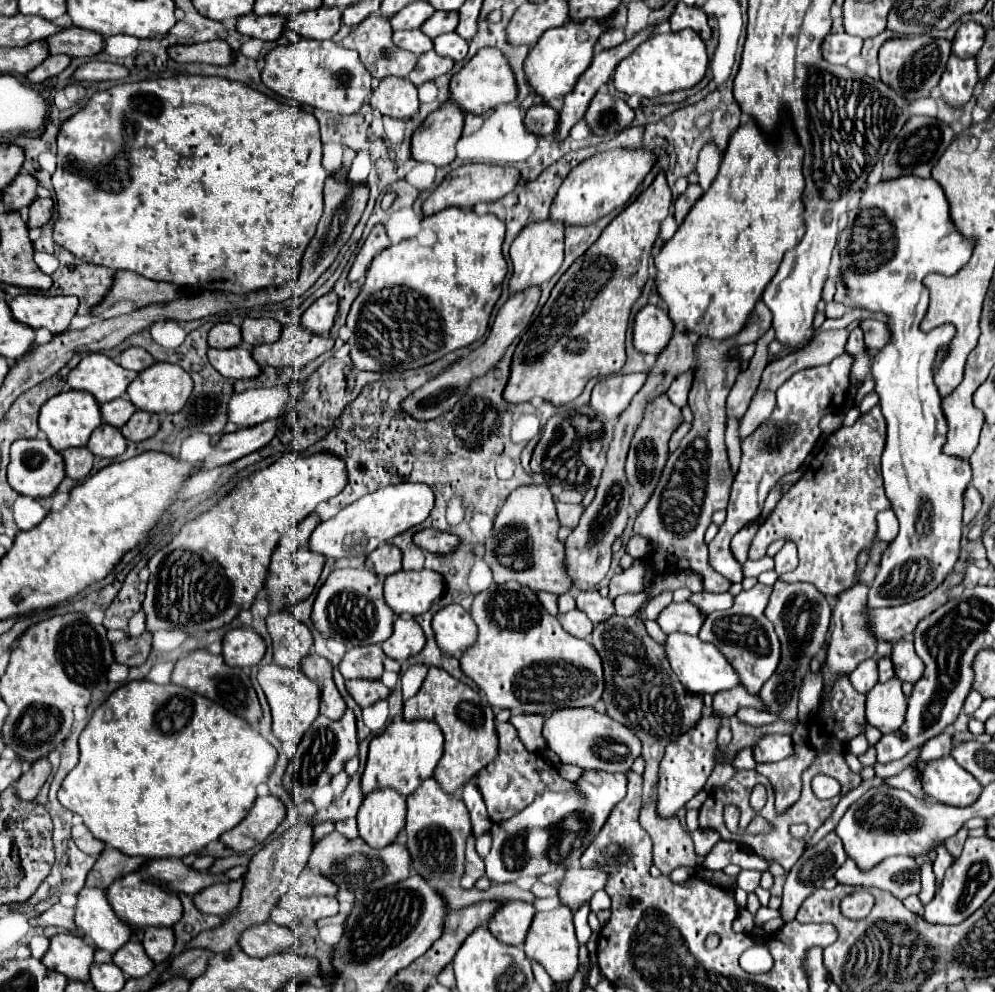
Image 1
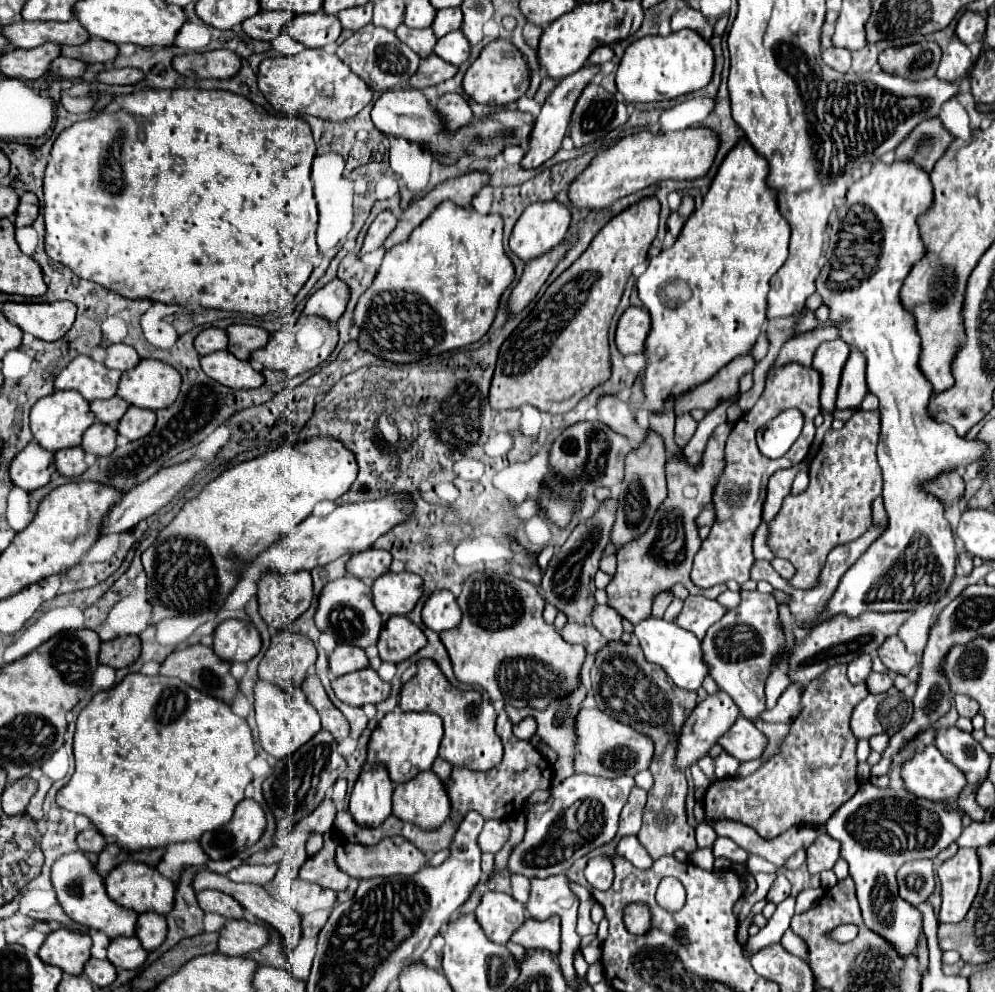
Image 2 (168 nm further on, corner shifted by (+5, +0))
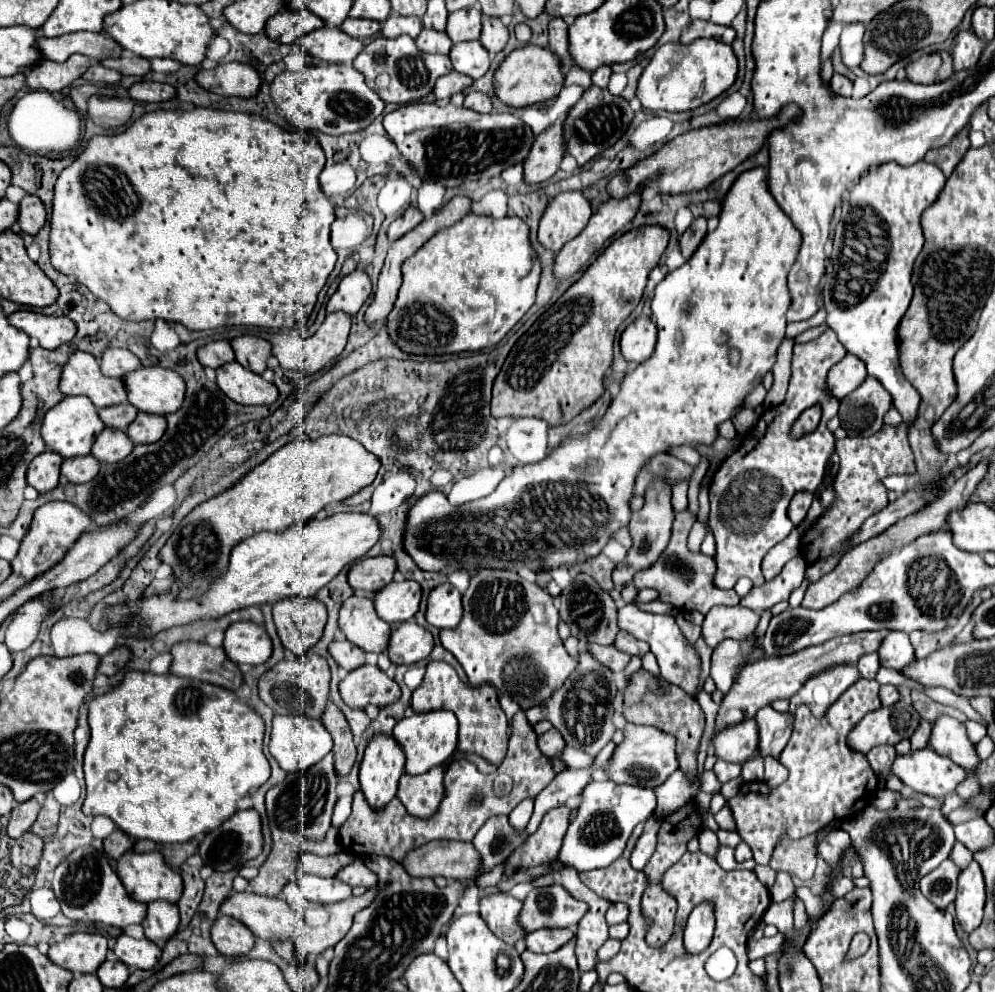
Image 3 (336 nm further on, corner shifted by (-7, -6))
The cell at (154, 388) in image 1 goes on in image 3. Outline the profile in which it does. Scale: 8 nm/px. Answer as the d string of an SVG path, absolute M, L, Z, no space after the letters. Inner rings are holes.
M140 367L124 377L128 401L144 413L170 415L182 407L186 385L178 373L164 367Z

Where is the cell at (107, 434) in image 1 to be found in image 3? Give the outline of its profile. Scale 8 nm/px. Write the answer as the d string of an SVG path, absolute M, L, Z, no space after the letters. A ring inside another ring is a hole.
M106 427L94 441L92 455L100 463L118 463L124 457L128 457L134 449L134 443L128 439L128 435L120 429Z

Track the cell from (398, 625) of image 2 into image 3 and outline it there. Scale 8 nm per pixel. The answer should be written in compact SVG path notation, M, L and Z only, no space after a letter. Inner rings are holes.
M416 621L400 623L392 629L388 643L388 657L394 665L412 665L426 659L434 649L432 633Z

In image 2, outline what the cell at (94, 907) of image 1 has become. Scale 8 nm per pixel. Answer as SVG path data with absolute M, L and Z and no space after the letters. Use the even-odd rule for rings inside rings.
M72 851L70 855L62 855L56 859L56 863L52 865L52 885L60 907L72 921L90 929L104 931L110 939L134 935L138 913L130 911L128 907L116 907L116 903L108 899L104 879L98 875L96 867L82 851Z

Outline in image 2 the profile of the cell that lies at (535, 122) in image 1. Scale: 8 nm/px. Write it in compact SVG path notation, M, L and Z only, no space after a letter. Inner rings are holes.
M392 89L382 93L372 107L372 121L380 133L402 137L420 145L424 151L436 155L442 165L454 165L462 155L484 159L484 157L496 157L498 153L504 151L504 147L510 145L526 147L530 131L534 127L534 117L530 113L502 109L482 119L474 119L472 123L460 127L458 131L446 131L442 115L438 115L436 107L430 105L426 95L420 93L418 89Z

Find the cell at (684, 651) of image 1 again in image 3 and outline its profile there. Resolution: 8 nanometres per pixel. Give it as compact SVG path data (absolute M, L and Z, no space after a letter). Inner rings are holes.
M624 605L618 609L618 625L620 625L620 629L632 633L636 639L642 639L650 645L650 651L656 655L660 673L666 681L682 687L690 697L698 695L698 691L702 689L702 685L700 685L700 655L698 655L698 649L694 647L694 643L690 643L682 635L682 631L676 625L672 615L654 615L654 613L646 613L646 611L638 609L636 605Z

